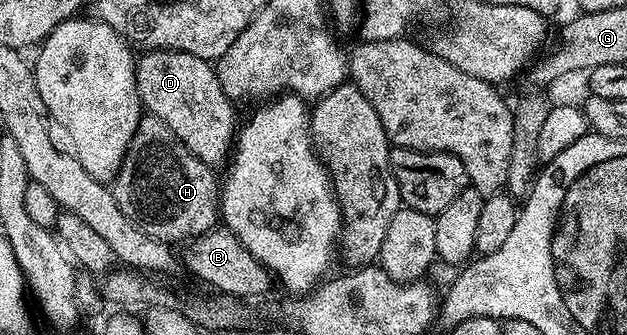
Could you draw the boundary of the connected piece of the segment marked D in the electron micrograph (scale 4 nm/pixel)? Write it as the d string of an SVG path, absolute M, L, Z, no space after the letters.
M166 48L142 51L135 63L135 82L142 109L147 110L148 115L163 118L175 138L182 140L195 158L210 166L224 165L231 155L239 126L233 114L234 101L220 85L216 67L195 54Z

